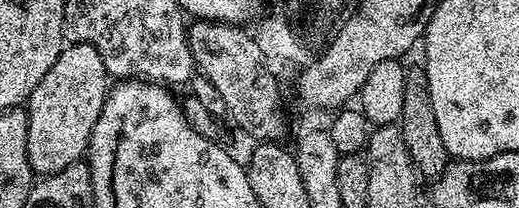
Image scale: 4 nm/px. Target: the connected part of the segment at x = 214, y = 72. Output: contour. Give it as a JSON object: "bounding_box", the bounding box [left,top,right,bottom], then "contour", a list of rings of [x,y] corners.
{"bounding_box":[187,19,287,141],"contour":[[[195,19],[187,28],[187,44],[198,74],[209,77],[221,93],[229,119],[247,131],[255,141],[283,141],[287,135],[287,119],[279,108],[281,84],[266,69],[262,59],[264,44],[255,40],[242,26],[215,23],[211,19]]]}

